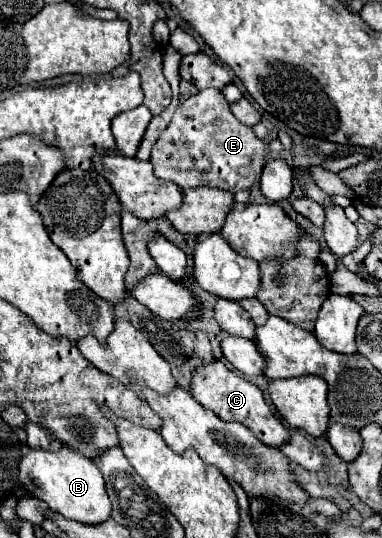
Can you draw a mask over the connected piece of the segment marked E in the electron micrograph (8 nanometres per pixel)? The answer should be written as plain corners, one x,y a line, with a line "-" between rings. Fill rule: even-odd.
206,88
178,106
168,128
152,146
150,164
154,166
156,176
170,180
184,190
212,186
236,194
238,190
250,190
250,186
260,180
266,164
266,144
250,126
234,118
220,90

